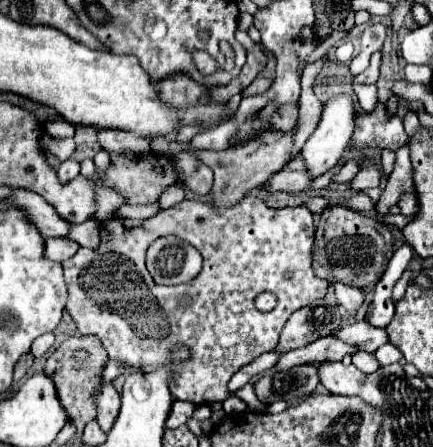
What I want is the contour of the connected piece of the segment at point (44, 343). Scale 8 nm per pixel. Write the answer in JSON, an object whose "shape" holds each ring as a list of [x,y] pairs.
{"shape":[[[45,333],[45,335],[41,335],[39,339],[35,339],[35,341],[33,341],[31,353],[33,353],[35,357],[43,357],[43,355],[51,349],[53,341],[55,341],[55,335],[53,335],[53,333]]]}

